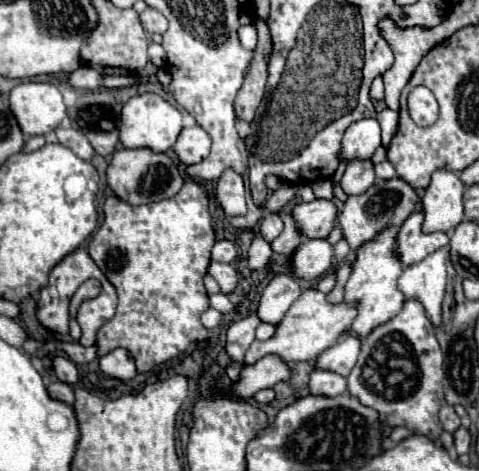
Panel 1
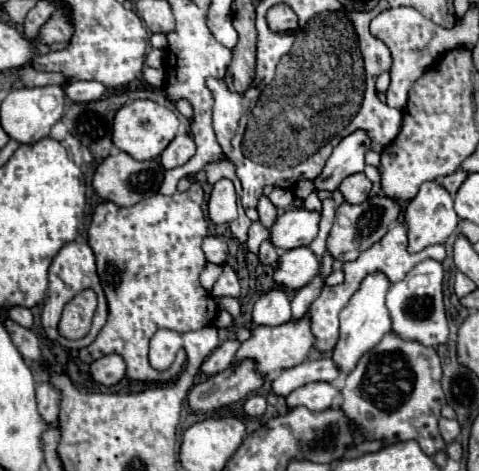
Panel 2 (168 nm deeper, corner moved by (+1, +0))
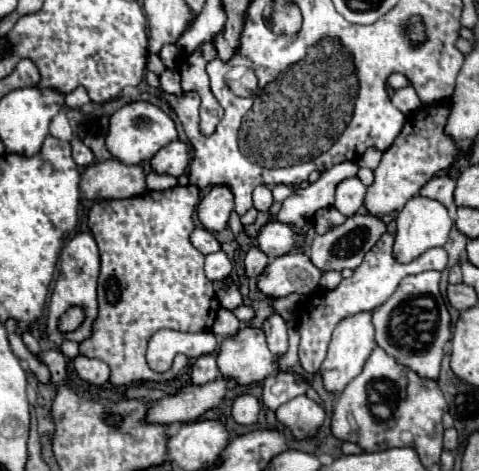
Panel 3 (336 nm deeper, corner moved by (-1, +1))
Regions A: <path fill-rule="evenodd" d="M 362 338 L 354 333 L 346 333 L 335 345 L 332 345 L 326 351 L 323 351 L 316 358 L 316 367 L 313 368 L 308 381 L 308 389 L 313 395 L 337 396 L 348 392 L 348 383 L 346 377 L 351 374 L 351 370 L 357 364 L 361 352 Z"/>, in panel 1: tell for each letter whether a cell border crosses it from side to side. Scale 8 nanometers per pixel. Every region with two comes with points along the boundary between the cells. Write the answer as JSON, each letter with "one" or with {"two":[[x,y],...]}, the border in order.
{"A":{"two":[[315,367],[334,370],[345,378]]}}

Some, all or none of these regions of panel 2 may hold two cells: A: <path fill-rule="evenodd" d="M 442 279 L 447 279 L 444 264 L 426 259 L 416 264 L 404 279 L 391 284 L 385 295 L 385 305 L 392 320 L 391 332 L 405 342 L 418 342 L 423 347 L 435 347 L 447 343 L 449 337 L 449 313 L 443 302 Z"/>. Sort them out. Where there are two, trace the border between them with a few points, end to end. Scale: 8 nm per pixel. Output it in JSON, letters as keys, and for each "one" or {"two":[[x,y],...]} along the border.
{"A":"one"}

